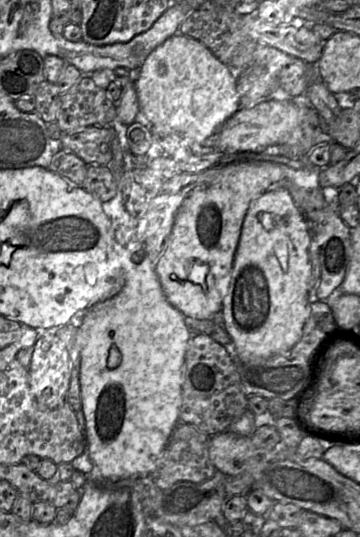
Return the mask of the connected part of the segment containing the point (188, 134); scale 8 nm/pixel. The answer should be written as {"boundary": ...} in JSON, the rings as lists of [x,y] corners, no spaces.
{"boundary":[[[177,35],[163,43],[146,71],[140,75],[145,119],[155,133],[177,133],[184,139],[201,140],[219,128],[239,110],[238,79],[209,48],[198,40]]]}

